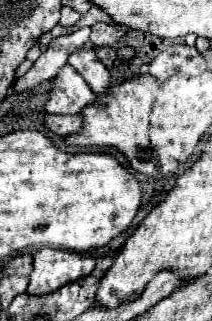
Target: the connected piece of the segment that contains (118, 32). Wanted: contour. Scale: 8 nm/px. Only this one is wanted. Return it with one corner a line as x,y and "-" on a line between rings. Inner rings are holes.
100,22
100,32
92,32
90,40
96,48
106,48
106,46
114,46
114,44
122,42
122,38
126,38
126,34
128,34
128,28
124,28
124,26

